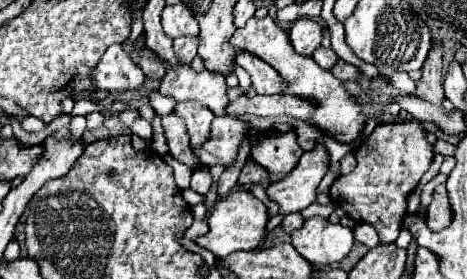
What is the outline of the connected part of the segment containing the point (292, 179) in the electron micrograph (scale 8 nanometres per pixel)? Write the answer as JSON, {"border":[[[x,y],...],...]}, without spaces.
{"border":[[[318,143],[318,145],[314,145],[314,149],[304,151],[304,155],[300,157],[300,165],[288,177],[284,177],[282,181],[270,185],[266,189],[266,193],[268,193],[270,199],[274,199],[280,205],[280,213],[296,213],[296,211],[302,211],[310,203],[316,201],[316,187],[320,185],[320,181],[322,181],[322,177],[326,175],[328,169],[330,169],[328,149],[326,149],[326,145]]]}

